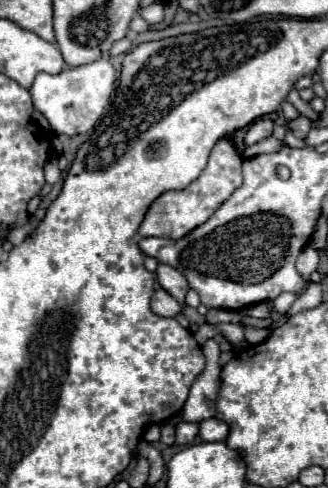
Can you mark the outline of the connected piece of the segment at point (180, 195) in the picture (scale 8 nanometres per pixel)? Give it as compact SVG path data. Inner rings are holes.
M220 139L208 159L206 169L202 175L192 181L186 189L180 191L166 191L158 199L152 201L152 205L146 211L146 217L138 229L140 237L166 237L166 239L180 239L198 225L206 223L214 211L240 187L242 183L242 157L232 145L230 139Z

